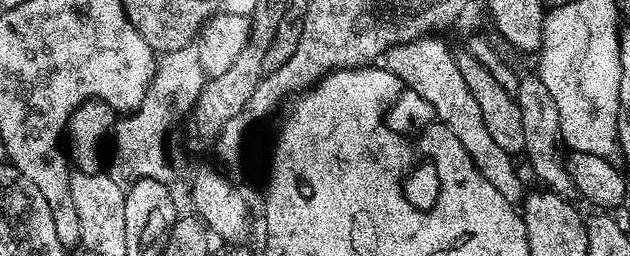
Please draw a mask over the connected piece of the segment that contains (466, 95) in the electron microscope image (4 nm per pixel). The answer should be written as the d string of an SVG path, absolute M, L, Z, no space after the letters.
M438 37L412 39L389 47L384 56L384 66L409 90L420 93L424 101L434 106L435 116L448 130L456 133L460 145L464 145L464 153L472 157L472 165L480 169L484 181L492 181L492 185L496 185L496 193L500 193L504 201L521 204L524 190L522 191L522 179L514 168L515 160L504 153L504 149L500 149L500 145L496 145L496 140L488 134L484 125L484 113L480 113L476 97L472 97L468 85L464 85L464 77L460 77L455 52L450 52Z

